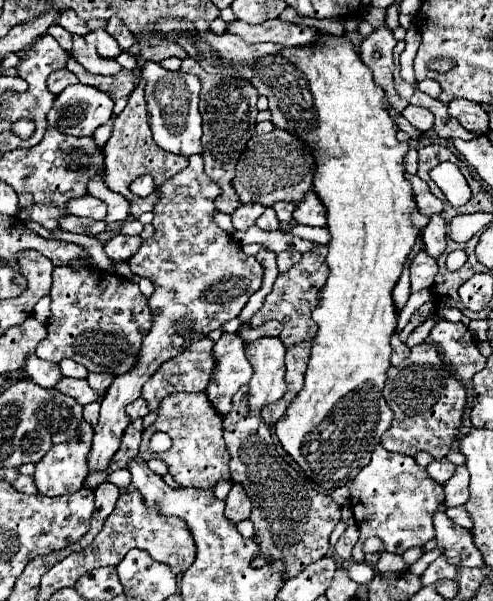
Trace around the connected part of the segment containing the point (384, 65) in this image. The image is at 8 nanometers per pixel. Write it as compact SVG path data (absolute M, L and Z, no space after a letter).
M387 24L379 26L373 30L373 34L369 34L367 38L363 38L361 48L359 48L359 58L361 62L373 72L373 80L385 90L389 102L395 106L397 112L403 112L403 108L407 106L407 100L401 98L395 90L393 84L393 48L395 48L397 40L393 38L393 32L389 30Z

